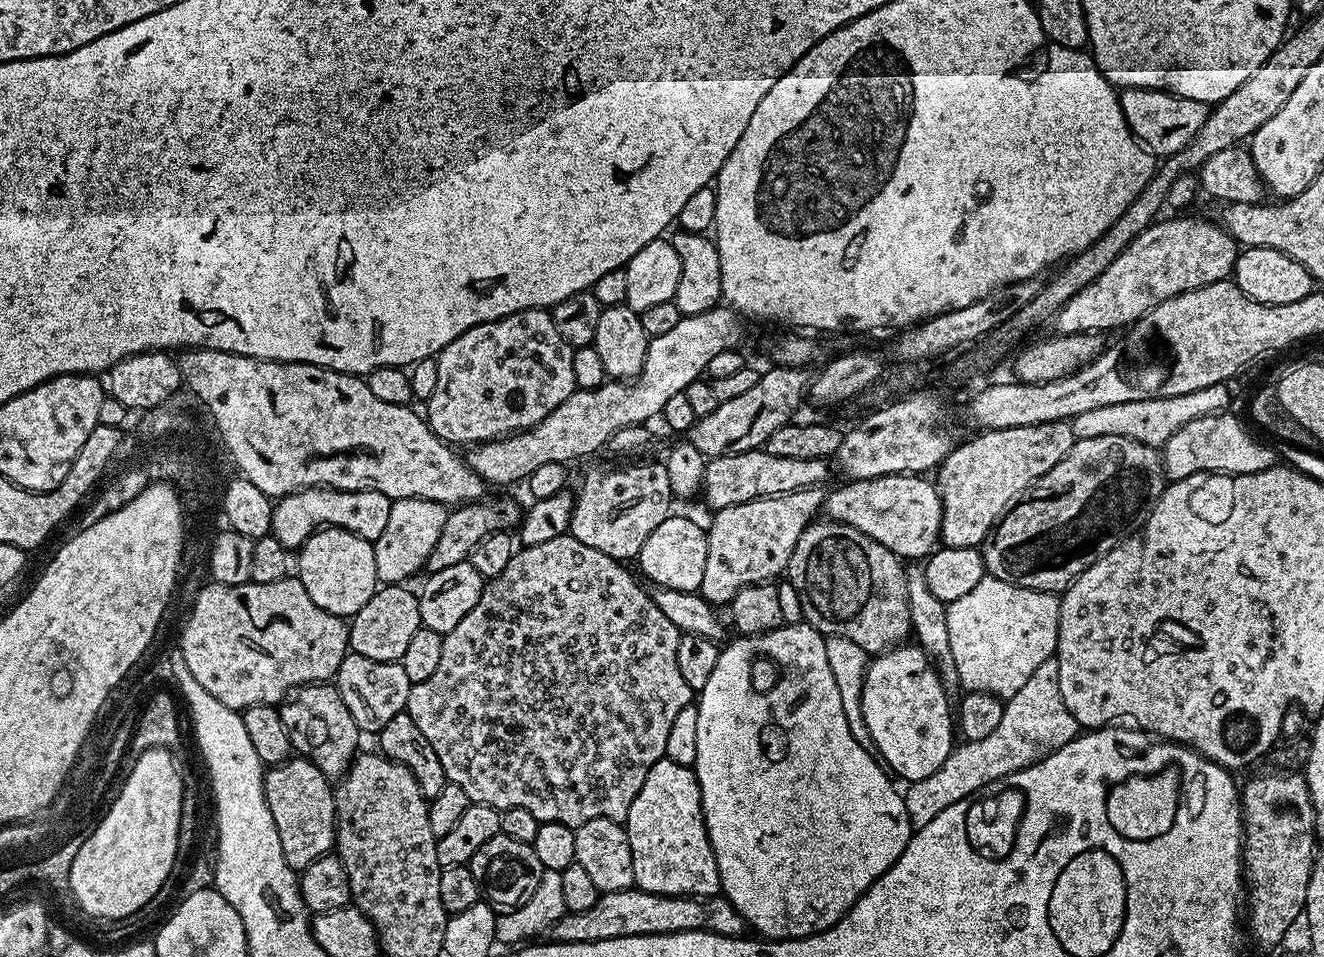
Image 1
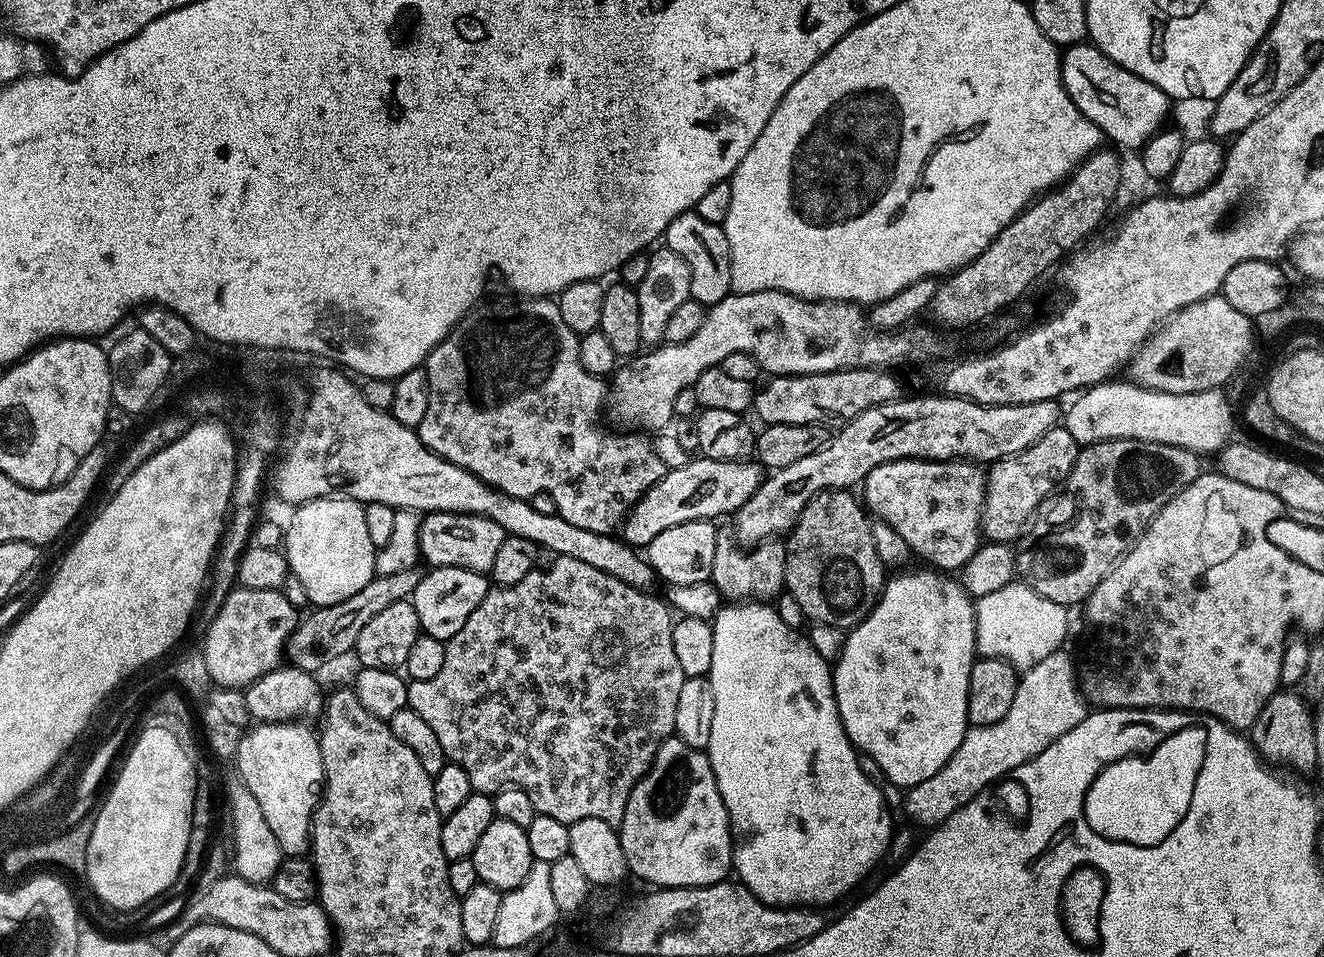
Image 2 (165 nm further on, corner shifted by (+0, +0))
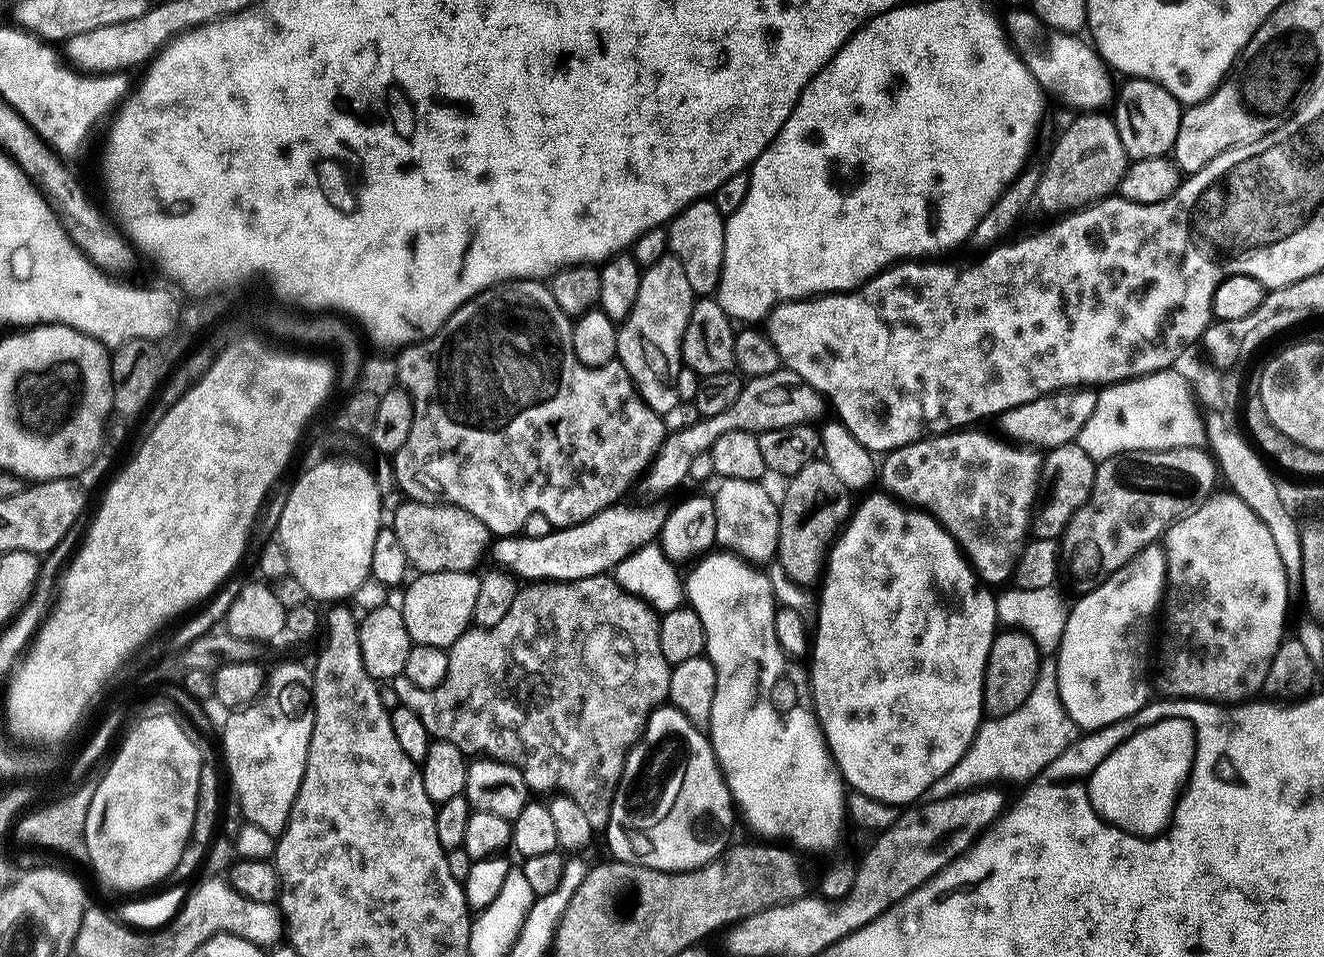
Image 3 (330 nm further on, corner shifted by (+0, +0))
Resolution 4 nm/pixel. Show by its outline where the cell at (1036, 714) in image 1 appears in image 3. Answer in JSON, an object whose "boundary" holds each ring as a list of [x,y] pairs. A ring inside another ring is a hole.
{"boundary":[[[1045,659],[1040,665],[1034,690],[1030,690],[1030,698],[1026,698],[1026,702],[1022,702],[1014,714],[988,718],[981,723],[972,745],[966,754],[962,754],[964,784],[972,785],[975,790],[985,786],[1031,782],[1047,764],[1062,755],[1077,736],[1077,726],[1062,706],[1055,659]]]}

